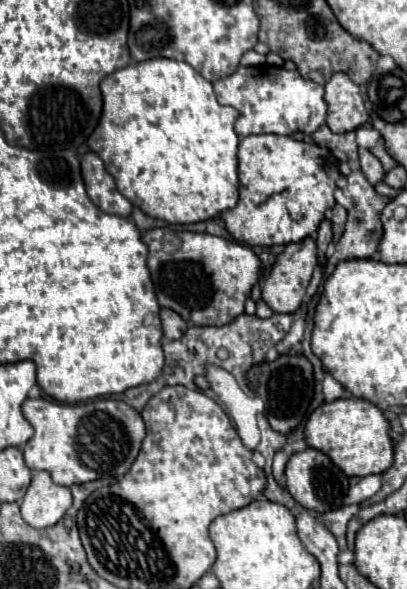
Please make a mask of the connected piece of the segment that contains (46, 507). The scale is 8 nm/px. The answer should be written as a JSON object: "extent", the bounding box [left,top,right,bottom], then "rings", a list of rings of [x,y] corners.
{"extent":[21,471,71,529],"rings":[[[35,471],[31,485],[21,501],[21,515],[33,529],[53,527],[71,507],[71,491],[55,485],[47,471]]]}

